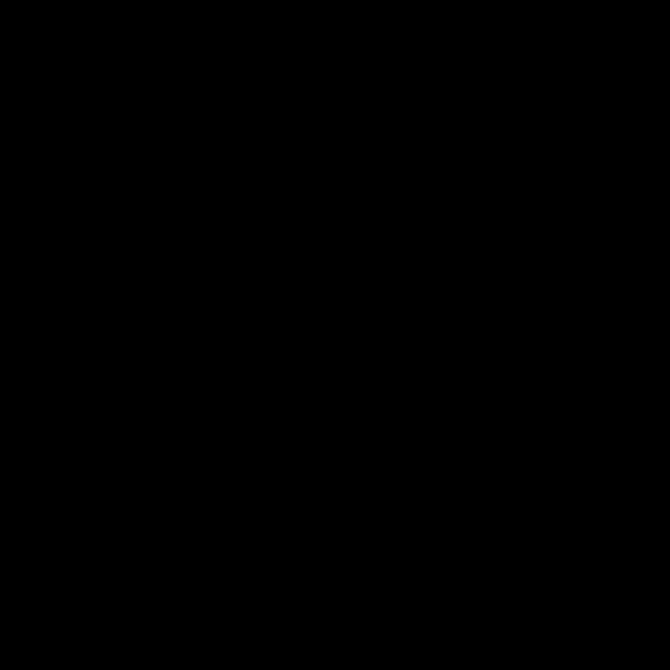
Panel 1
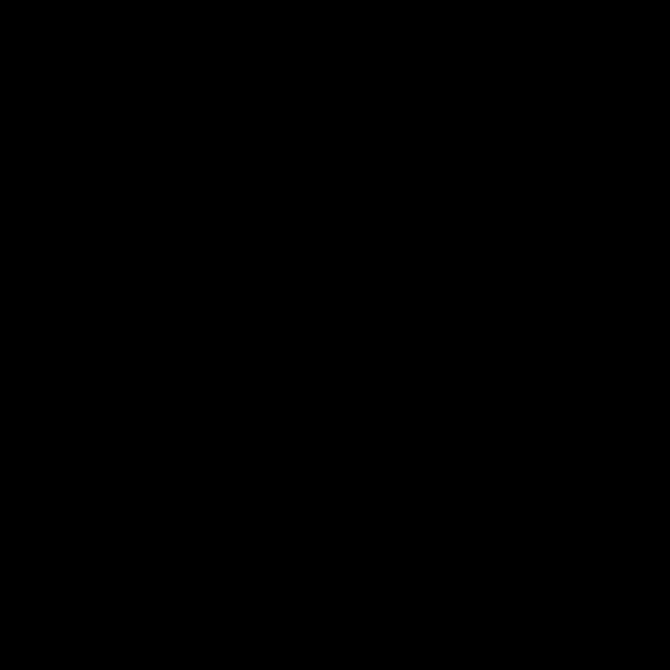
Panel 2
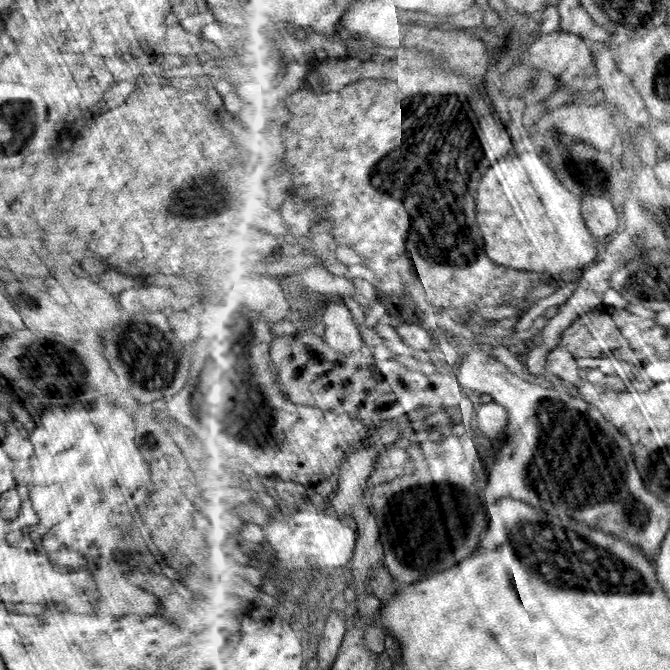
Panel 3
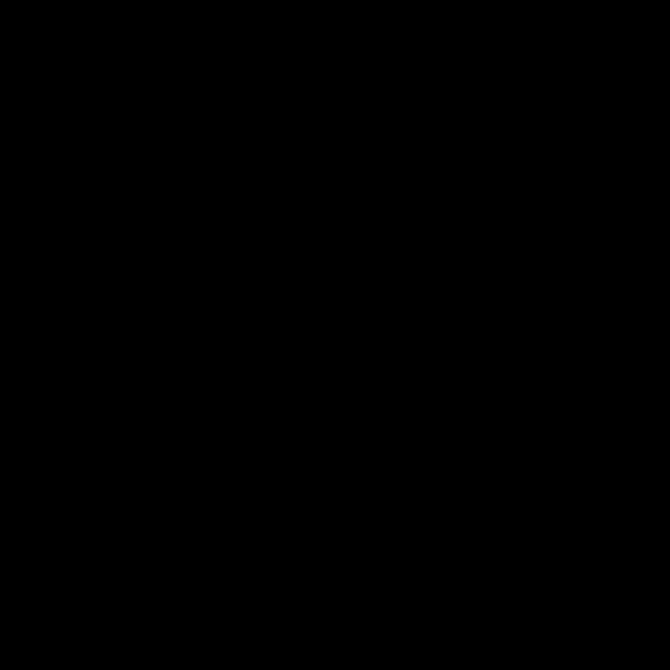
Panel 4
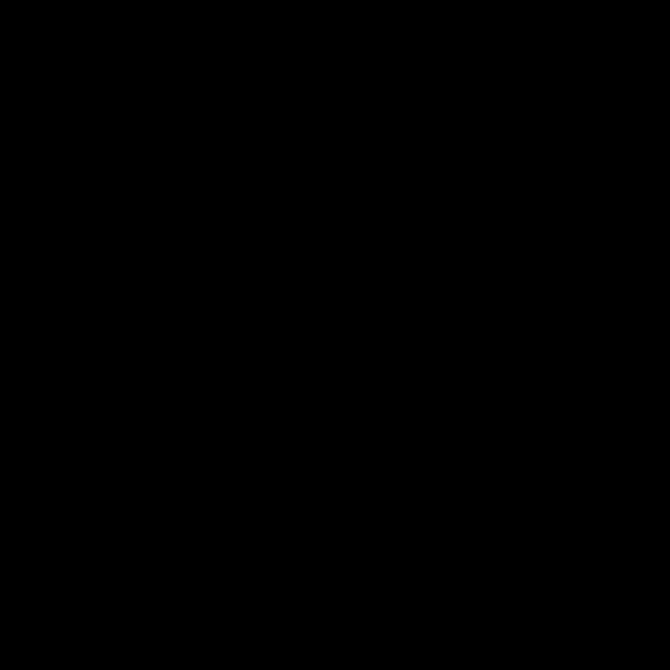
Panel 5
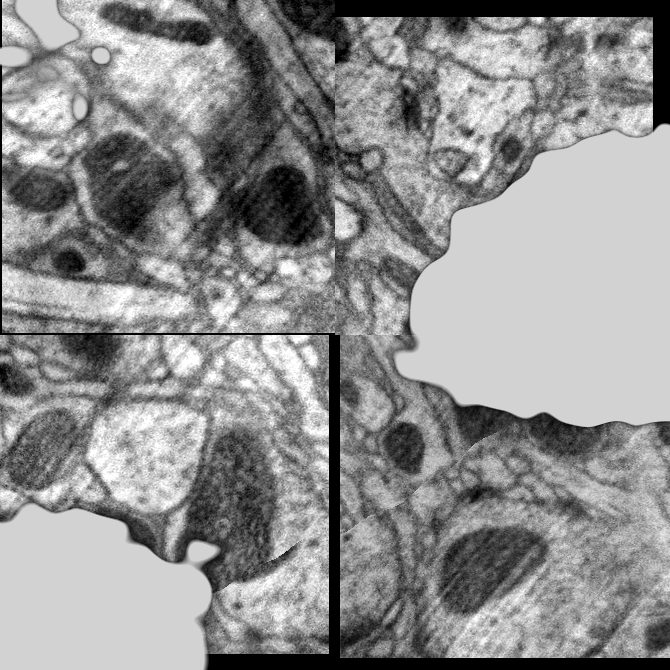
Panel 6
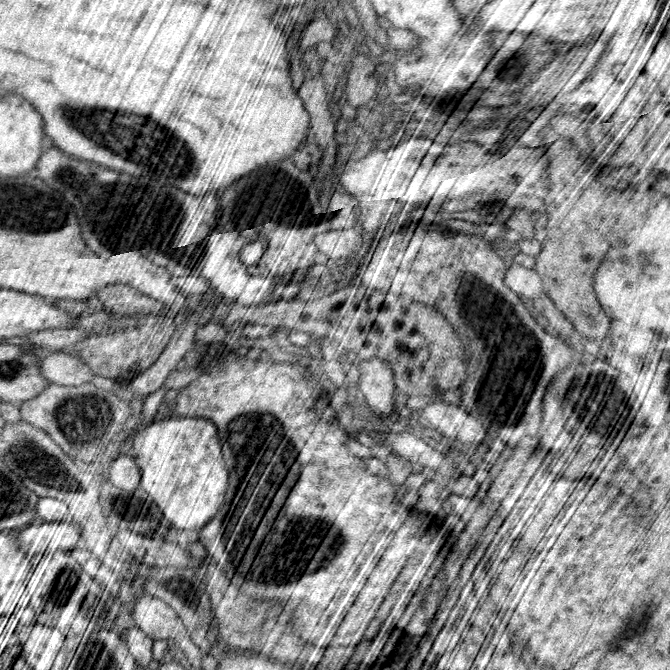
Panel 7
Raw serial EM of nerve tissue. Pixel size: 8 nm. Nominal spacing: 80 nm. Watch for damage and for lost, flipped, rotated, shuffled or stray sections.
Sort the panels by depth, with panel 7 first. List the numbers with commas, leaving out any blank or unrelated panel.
7, 3, 6

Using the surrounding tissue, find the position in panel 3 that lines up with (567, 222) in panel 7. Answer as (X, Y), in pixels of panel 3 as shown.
(177, 522)

